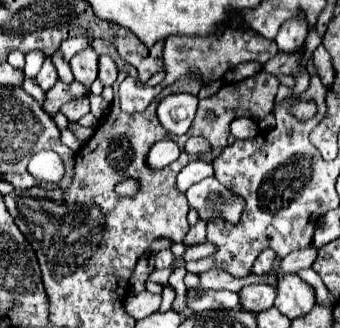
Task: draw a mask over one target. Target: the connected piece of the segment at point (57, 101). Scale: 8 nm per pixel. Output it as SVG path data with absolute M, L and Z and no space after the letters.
M57 82L51 90L45 92L45 100L43 100L43 110L49 114L49 116L55 116L59 112L59 108L73 100L73 98L79 98L79 96L87 96L87 88L83 84L63 84L63 82Z

